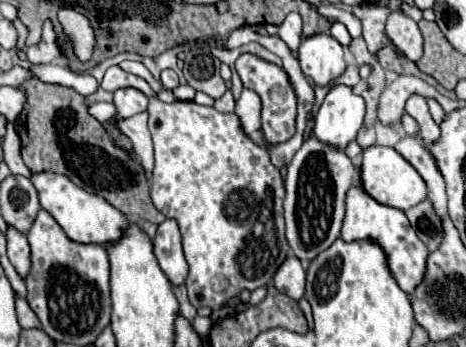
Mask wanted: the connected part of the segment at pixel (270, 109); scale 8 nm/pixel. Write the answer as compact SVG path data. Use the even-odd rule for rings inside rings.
M243 53L239 55L239 59L235 61L235 69L241 77L241 83L245 89L255 91L261 97L263 109L261 109L261 129L265 135L265 141L271 145L279 145L285 143L287 139L291 139L295 135L295 119L297 119L297 95L291 87L289 75L285 73L283 67L277 67L257 55L251 53Z

